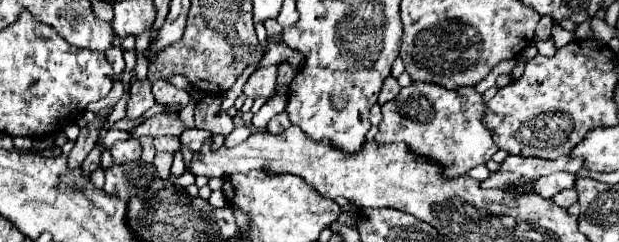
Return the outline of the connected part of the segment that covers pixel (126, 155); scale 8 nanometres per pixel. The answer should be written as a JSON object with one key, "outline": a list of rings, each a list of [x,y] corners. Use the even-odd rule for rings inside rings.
{"outline":[[[129,139],[125,143],[115,143],[111,147],[111,157],[113,157],[115,165],[137,161],[137,159],[141,159],[141,145],[139,145],[139,141],[133,141],[133,139]]]}

